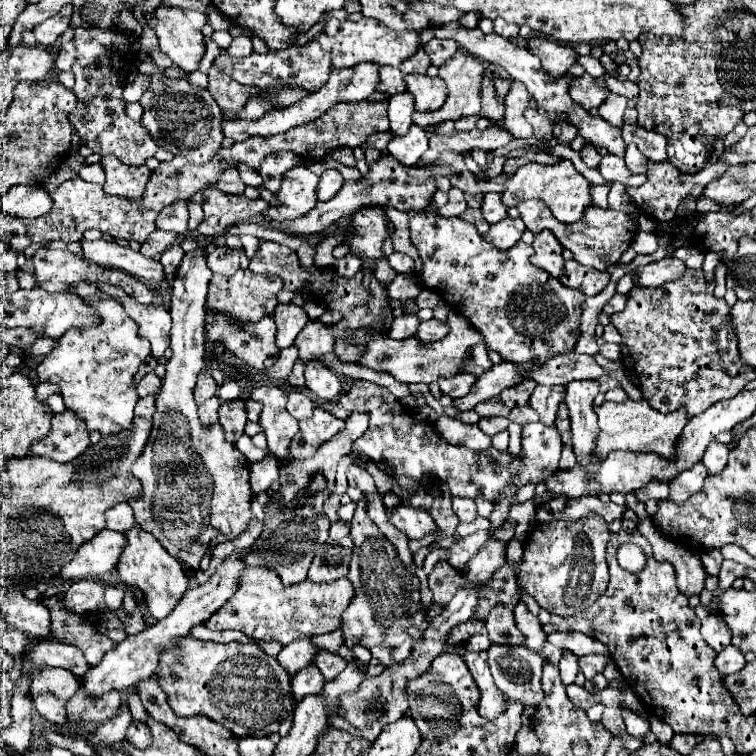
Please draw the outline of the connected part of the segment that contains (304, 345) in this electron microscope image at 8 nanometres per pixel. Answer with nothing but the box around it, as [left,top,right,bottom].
[294,320,334,362]

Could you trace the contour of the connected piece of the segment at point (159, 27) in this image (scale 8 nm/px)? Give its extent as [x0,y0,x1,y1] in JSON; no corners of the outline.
[144,4,206,72]

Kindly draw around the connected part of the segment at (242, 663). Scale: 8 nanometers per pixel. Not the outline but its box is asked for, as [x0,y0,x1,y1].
[156,636,296,738]

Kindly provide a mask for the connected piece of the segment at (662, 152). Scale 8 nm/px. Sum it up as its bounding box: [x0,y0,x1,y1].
[622,124,668,162]

